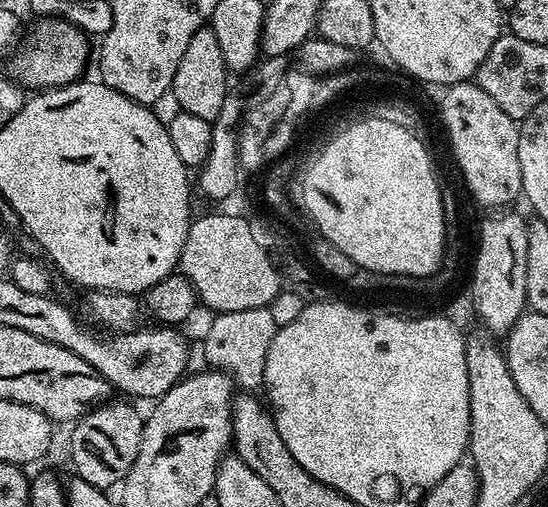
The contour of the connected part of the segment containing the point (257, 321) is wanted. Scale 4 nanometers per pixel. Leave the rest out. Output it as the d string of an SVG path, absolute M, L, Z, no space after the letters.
M254 307L253 310L235 310L216 313L203 340L203 354L208 367L226 372L236 385L249 392L258 391L263 385L264 364L269 346L278 332L270 307Z

